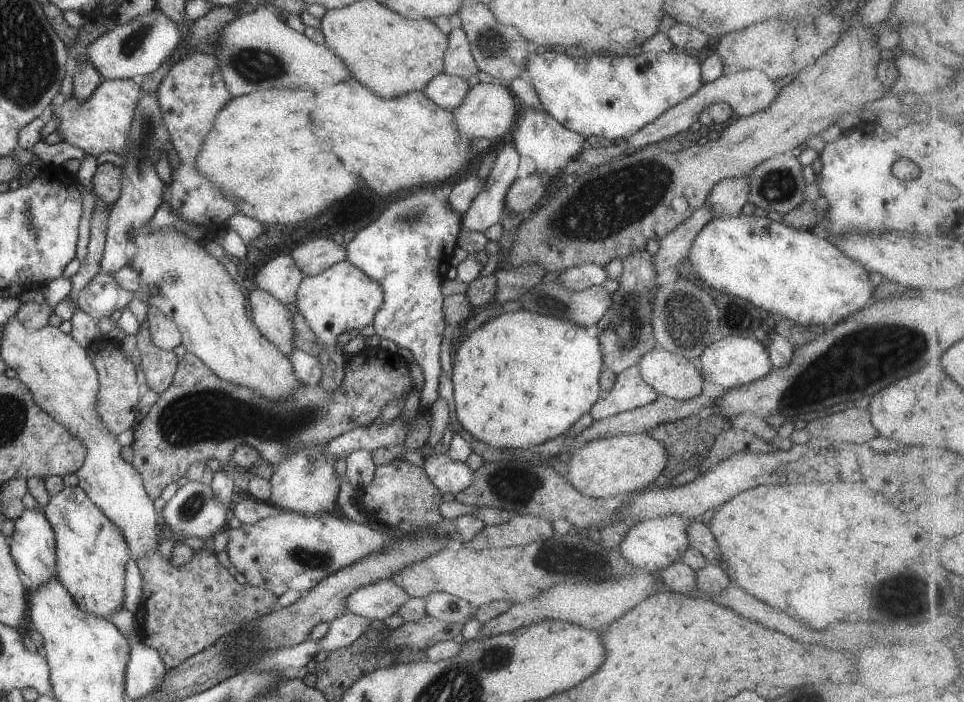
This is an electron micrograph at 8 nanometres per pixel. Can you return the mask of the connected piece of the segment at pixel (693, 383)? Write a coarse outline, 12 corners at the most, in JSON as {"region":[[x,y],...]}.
{"region":[[657,347],[636,364],[658,394],[684,401],[705,384],[698,366]]}

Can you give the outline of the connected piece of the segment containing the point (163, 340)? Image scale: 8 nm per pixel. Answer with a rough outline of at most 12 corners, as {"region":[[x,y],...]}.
{"region":[[158,308],[146,312],[153,346],[171,351],[182,338],[175,322]]}

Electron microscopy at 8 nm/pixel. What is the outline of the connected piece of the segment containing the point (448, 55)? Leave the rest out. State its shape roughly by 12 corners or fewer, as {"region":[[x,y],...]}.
{"region":[[461,27],[448,33],[443,72],[467,79],[479,72]]}

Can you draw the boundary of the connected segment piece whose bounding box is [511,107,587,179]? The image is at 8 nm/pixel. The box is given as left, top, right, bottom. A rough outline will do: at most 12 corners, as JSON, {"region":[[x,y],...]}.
{"region":[[519,107],[511,134],[518,155],[545,179],[587,146],[549,113]]}

